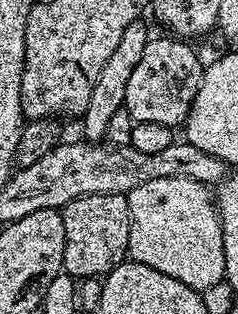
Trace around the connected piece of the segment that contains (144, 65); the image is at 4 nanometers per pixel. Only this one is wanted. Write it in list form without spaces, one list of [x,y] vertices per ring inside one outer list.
[[[162,34],[159,40],[152,38],[144,46],[144,55],[132,70],[124,105],[137,123],[156,122],[172,129],[185,125],[204,71],[203,61],[198,61],[197,54],[186,44],[185,39]]]

